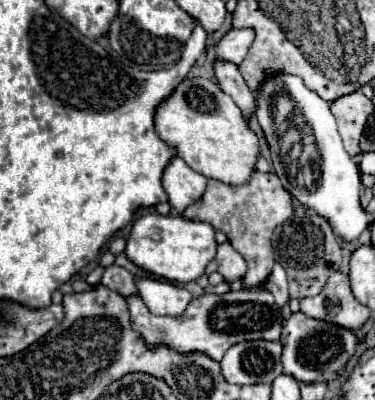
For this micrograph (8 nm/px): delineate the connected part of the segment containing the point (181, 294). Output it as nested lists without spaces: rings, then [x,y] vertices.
[[[137,279],[137,289],[153,315],[179,317],[191,301],[191,293],[187,289],[161,279]]]

